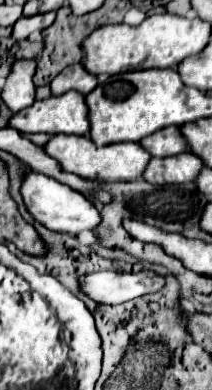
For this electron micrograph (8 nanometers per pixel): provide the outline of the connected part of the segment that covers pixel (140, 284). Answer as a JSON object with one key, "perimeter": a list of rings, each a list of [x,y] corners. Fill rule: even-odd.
{"perimeter":[[[101,271],[81,275],[79,287],[81,293],[93,299],[95,303],[119,305],[145,293],[159,291],[163,287],[163,277],[153,271],[139,271],[139,273]]]}

